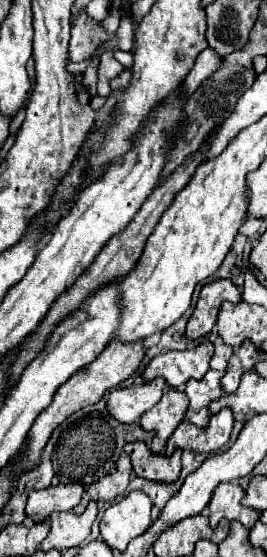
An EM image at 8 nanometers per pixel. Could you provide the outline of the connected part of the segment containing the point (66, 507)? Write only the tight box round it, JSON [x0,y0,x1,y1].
[27,483,83,523]

